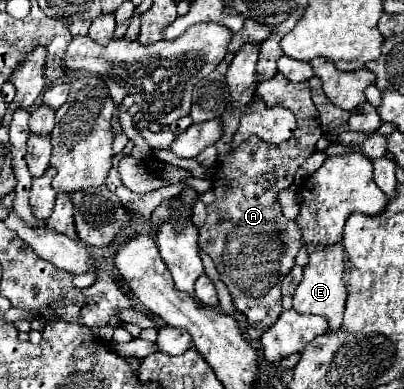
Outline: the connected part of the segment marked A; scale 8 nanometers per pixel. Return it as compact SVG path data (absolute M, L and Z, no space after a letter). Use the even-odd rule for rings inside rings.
M276 73L272 79L258 83L254 97L262 99L266 107L281 105L290 109L296 115L298 129L280 145L250 137L236 147L232 139L248 105L232 107L222 115L222 137L216 143L218 159L210 175L215 199L208 205L208 217L199 231L199 246L211 257L217 271L224 273L224 283L230 289L234 307L250 321L248 335L260 339L282 313L280 283L294 267L294 257L302 247L300 227L282 215L278 193L292 185L296 169L316 151L322 129L318 111L310 99L308 81L290 83L282 73Z

